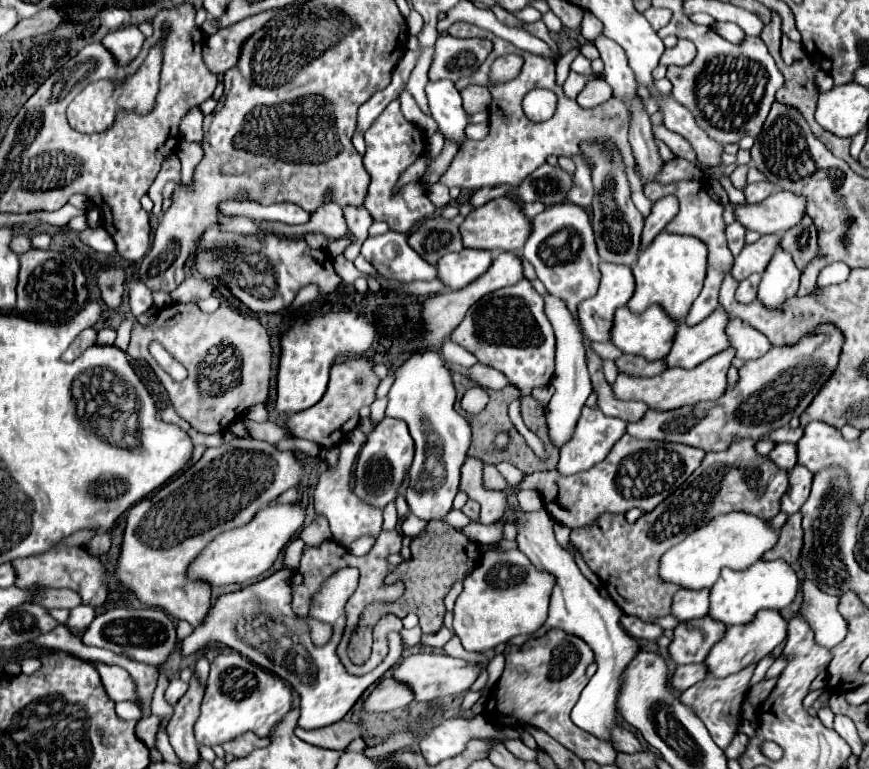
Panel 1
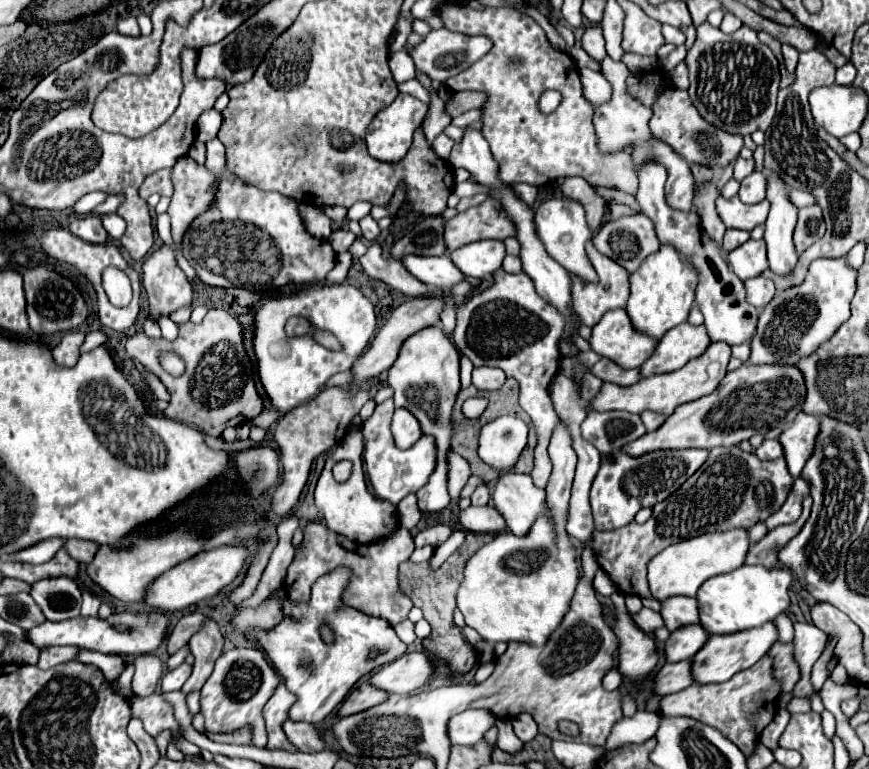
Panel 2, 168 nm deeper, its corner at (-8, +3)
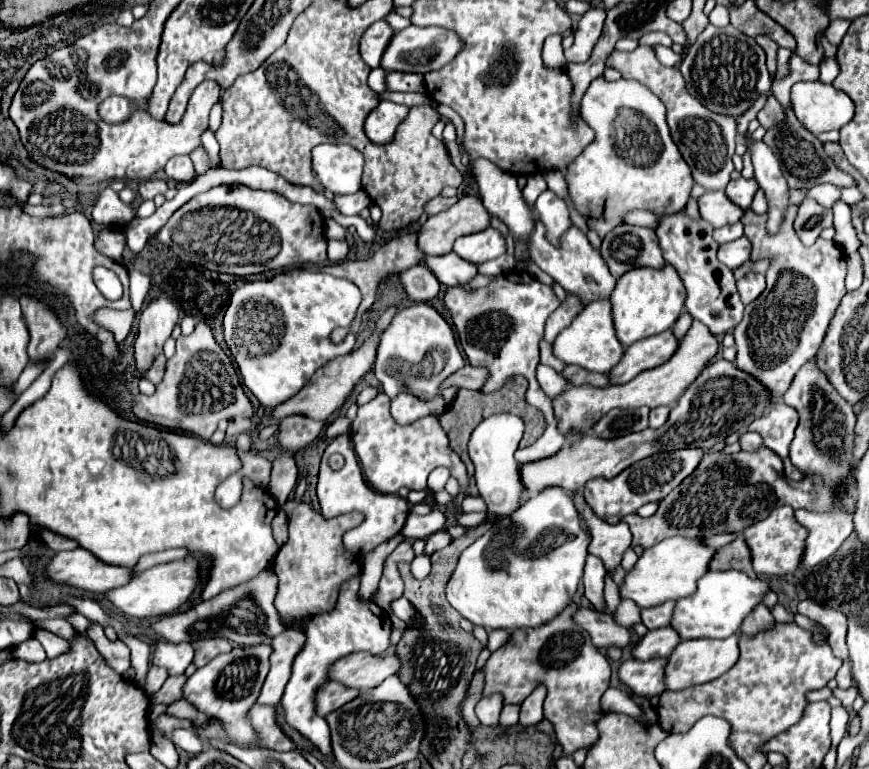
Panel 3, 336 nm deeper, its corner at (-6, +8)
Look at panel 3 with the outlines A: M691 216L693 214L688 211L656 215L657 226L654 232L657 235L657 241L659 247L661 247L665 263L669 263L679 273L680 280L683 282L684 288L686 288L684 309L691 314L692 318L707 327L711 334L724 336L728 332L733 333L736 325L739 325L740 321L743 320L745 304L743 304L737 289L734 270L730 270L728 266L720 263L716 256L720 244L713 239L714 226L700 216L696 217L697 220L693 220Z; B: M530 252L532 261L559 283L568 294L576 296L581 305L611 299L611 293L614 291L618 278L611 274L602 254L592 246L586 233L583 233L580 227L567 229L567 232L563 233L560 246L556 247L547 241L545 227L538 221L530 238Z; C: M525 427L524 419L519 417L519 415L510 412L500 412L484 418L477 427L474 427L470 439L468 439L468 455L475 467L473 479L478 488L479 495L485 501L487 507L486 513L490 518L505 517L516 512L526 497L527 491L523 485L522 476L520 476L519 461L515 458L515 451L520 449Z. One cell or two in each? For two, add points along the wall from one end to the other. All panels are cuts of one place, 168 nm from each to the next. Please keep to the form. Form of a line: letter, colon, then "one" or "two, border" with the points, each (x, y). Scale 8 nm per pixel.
A: one
B: one
C: one

